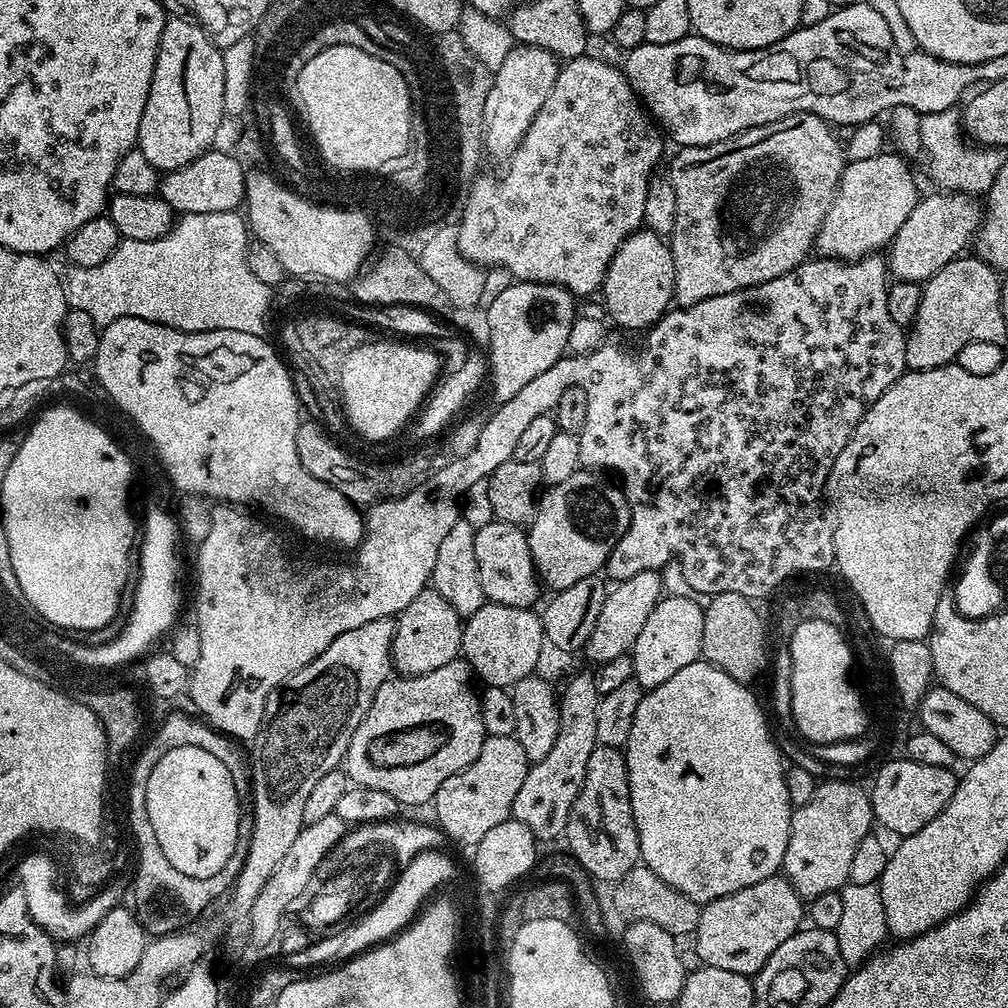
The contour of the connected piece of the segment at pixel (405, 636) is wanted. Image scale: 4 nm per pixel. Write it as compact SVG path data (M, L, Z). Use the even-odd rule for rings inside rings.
M435 588L422 589L418 598L414 598L414 602L410 602L410 606L395 617L395 621L392 666L400 676L430 674L430 670L438 670L438 666L446 666L461 655L464 620Z

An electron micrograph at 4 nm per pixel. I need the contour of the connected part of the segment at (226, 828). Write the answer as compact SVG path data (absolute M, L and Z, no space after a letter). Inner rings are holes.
M181 746L163 754L158 764L147 769L145 804L155 837L175 870L212 875L234 854L238 841L240 803L234 782L223 759L215 751Z

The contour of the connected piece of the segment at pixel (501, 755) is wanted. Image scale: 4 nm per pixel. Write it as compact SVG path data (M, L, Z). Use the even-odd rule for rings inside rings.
M485 735L478 758L474 758L474 762L470 762L470 766L458 774L450 774L450 778L438 786L434 801L435 823L441 833L456 844L465 844L468 850L475 849L489 830L494 830L494 826L502 826L502 822L510 819L514 797L522 787L522 782L526 782L529 767L526 750L522 750L515 736Z

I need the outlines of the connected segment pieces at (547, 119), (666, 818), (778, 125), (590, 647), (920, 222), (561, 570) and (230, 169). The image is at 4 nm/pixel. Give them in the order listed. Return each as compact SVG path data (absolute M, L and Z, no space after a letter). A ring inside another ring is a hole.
M592 55L576 56L561 67L554 90L550 90L550 98L546 98L546 102L542 102L542 110L538 110L530 130L526 130L526 134L518 146L518 150L506 161L505 168L508 169L505 170L504 177L501 180L495 180L492 176L477 175L468 196L463 201L464 213L460 216L456 234L456 246L460 248L460 254L469 263L483 266L488 270L505 268L516 282L557 284L565 288L567 292L571 292L576 298L588 298L603 289L606 272L614 254L620 249L627 236L633 236L635 232L641 231L648 187L654 173L659 169L656 167L660 164L660 155L664 152L664 144L666 145L661 129L657 127L651 115L641 104L640 97L630 86L628 79L624 77L623 71L617 65L615 68L614 65L607 64L606 61L599 60L598 57Z
M703 659L695 660L690 666L682 666L674 678L666 678L662 686L647 689L638 702L638 710L634 710L634 726L630 726L630 738L626 745L628 757L628 781L630 782L630 798L634 810L634 822L640 839L640 860L662 882L674 886L682 894L686 894L697 904L703 906L722 898L726 894L734 894L746 886L754 886L754 882L762 882L766 878L777 875L781 871L786 854L786 846L790 838L790 822L793 807L786 790L784 770L785 761L781 749L772 741L772 732L768 729L768 720L756 701L753 689L747 684L740 684L730 674L718 670Z
M799 112L793 116L782 118L778 122L770 122L766 126L751 128L734 138L723 140L717 144L698 146L697 148L681 147L677 151L680 153L672 160L670 179L674 186L675 201L678 202L678 218L674 218L670 247L674 258L674 300L681 309L689 308L715 296L741 292L744 288L753 288L762 282L770 282L774 278L794 270L799 264L809 259L822 222L834 202L836 192L840 189L840 179L846 163L845 145L832 132L835 132L833 125L829 124L827 120L818 118L809 112Z
M659 571L634 574L634 578L619 581L609 591L607 598L602 602L598 622L594 622L594 630L590 630L590 638L584 643L582 656L593 660L593 665L599 666L610 662L610 658L631 653L632 644L638 638L638 630L642 630L646 618L650 618L650 610L654 610L654 606L662 598L660 575Z
M936 190L933 196L921 195L910 218L902 222L902 230L886 249L889 273L900 282L923 282L930 279L942 266L957 259L964 248L973 243L982 223L982 204L975 195Z
M581 466L566 482L551 485L539 497L536 516L526 535L539 579L552 590L574 586L582 578L597 575L628 531L631 508L624 489L607 478L603 471Z
M215 150L203 152L194 162L167 173L160 181L158 195L172 207L173 213L176 214L235 212L244 203L246 168L240 164L243 163L230 154Z

